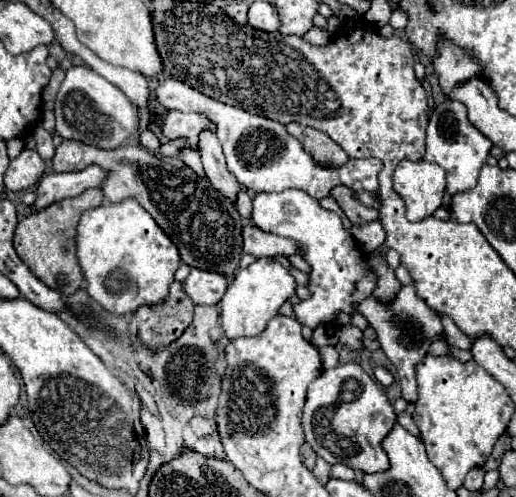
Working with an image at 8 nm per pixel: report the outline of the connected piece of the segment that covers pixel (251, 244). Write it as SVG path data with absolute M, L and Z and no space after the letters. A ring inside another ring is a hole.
M255 225L243 227L243 251L255 257L291 257L299 253L299 243L289 237L265 233Z

